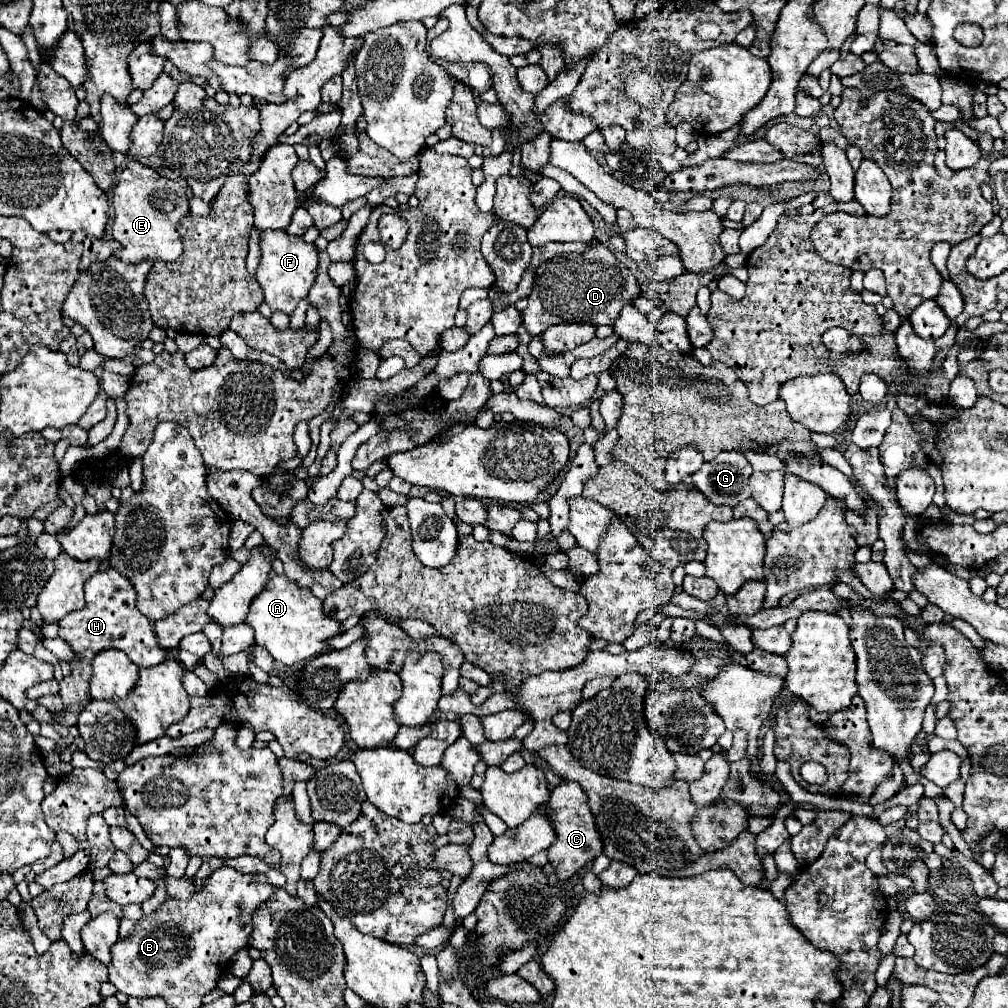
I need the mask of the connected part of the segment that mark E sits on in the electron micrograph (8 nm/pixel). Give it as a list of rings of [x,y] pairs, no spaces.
[[[128,161],[112,189],[112,205],[116,211],[112,233],[122,245],[122,249],[114,251],[114,257],[128,263],[138,263],[144,257],[172,263],[182,255],[182,239],[176,233],[176,223],[188,213],[188,195],[180,181],[168,179],[140,161]]]

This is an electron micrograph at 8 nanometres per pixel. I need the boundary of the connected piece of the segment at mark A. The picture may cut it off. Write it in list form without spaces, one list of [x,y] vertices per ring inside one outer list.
[[[270,571],[262,593],[256,595],[250,603],[246,623],[254,629],[254,643],[264,647],[274,657],[274,661],[284,665],[294,665],[318,657],[324,651],[326,641],[340,635],[342,627],[338,621],[328,619],[322,613],[322,601],[314,597],[310,589],[298,587],[286,575],[276,575],[274,571]]]

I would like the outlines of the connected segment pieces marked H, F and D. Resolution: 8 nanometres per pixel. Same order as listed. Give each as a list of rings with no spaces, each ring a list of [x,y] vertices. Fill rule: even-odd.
[[[114,569],[98,571],[94,577],[86,581],[86,607],[80,611],[68,613],[60,619],[60,637],[70,643],[76,659],[70,663],[70,675],[60,681],[60,697],[64,705],[70,703],[88,703],[88,679],[92,675],[92,659],[96,653],[104,649],[120,649],[124,651],[138,667],[152,667],[164,661],[166,651],[158,647],[156,635],[152,631],[152,623],[146,615],[142,615],[134,601],[136,591],[132,583],[124,575]]]
[[[264,231],[260,233],[260,263],[256,267],[256,281],[264,293],[264,301],[272,311],[292,313],[302,297],[308,295],[316,279],[318,249],[312,243],[304,243],[302,237],[286,235],[286,231]]]
[[[590,241],[592,249],[586,253],[568,253],[542,263],[534,273],[534,289],[530,303],[522,313],[524,327],[530,335],[542,335],[558,323],[588,323],[588,325],[614,325],[616,315],[624,303],[632,303],[640,295],[638,281],[622,265],[614,253],[598,243]]]

